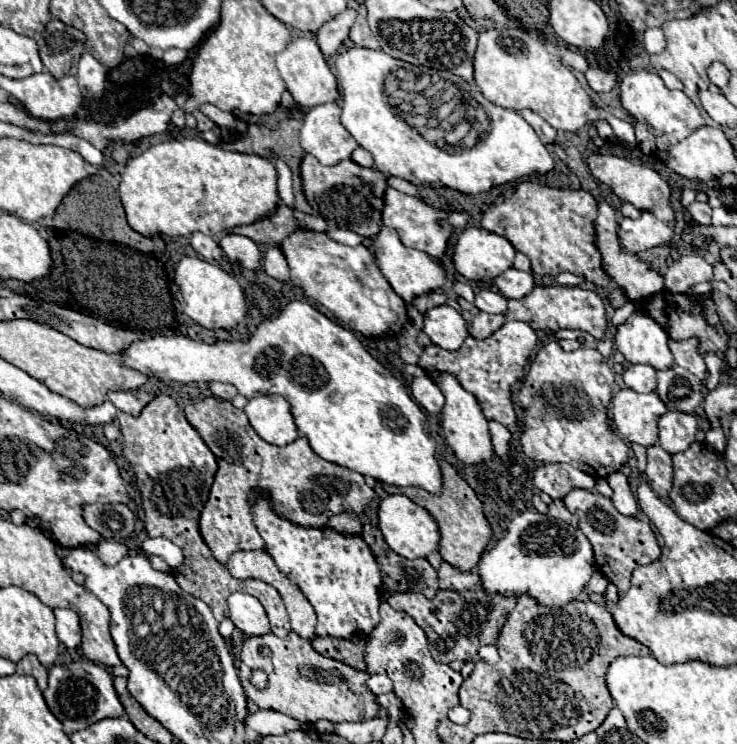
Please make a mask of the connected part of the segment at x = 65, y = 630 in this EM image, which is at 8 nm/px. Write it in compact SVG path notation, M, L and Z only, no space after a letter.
M56 608L56 634L60 638L60 642L64 642L68 648L78 648L82 634L80 634L80 620L78 614L74 610L62 610Z

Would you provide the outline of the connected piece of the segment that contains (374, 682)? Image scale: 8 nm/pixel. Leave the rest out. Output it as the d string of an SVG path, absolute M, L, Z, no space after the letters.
M374 674L370 676L368 680L368 688L378 696L378 694L384 694L384 692L392 692L394 690L394 684L388 676L382 676L382 674Z

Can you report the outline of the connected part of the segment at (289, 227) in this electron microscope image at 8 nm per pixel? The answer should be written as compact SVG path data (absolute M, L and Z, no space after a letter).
M282 204L274 216L264 218L256 224L250 226L238 226L232 228L230 232L248 236L250 240L254 240L256 244L268 244L268 246L280 246L282 240L286 240L286 236L290 236L292 232L296 232L300 228L300 220L294 216L294 210L286 204Z

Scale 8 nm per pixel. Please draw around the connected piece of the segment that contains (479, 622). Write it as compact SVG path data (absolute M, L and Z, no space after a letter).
M476 586L466 592L440 590L432 600L418 592L394 592L394 596L386 596L386 602L394 610L408 612L416 624L426 632L430 640L430 652L436 662L450 664L452 660L478 660L478 648L484 644L494 644L498 634L516 606L518 596L498 596L490 594L484 588Z

